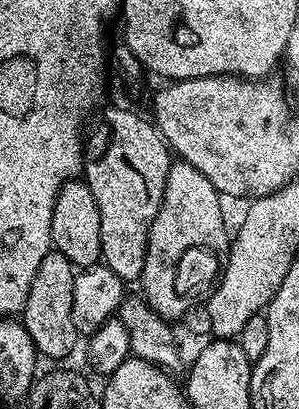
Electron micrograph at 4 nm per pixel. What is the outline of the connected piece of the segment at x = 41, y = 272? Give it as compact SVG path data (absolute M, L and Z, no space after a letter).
M49 249L48 255L38 264L38 272L34 272L34 280L30 284L30 292L26 296L26 304L22 311L22 321L30 340L36 346L37 355L48 358L64 358L76 346L78 335L74 328L72 304L74 300L74 267L66 256L62 256L56 249Z

